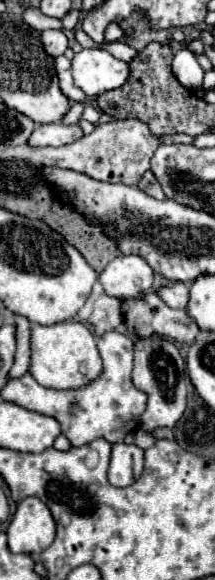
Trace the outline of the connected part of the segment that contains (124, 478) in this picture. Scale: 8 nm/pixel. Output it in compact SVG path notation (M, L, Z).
M115 443L111 447L111 463L109 463L109 483L115 487L129 487L135 483L133 467L139 467L139 473L143 469L143 449L137 445L127 443Z

